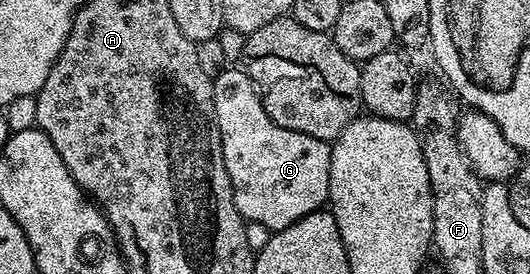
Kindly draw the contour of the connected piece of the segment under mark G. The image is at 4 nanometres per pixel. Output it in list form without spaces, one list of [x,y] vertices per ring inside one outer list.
[[[243,69],[218,73],[213,79],[213,100],[223,165],[233,186],[233,200],[246,223],[267,225],[270,233],[282,231],[326,206],[333,152],[326,140],[275,125],[263,105],[257,84]]]

